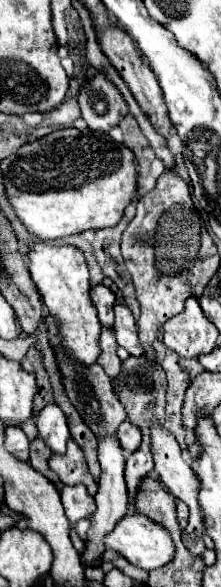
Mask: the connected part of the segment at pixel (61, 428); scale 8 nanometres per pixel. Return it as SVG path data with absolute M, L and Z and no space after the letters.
M48 403L36 417L38 435L46 441L46 445L54 453L66 453L66 441L70 439L70 431L66 425L66 417L56 403Z

